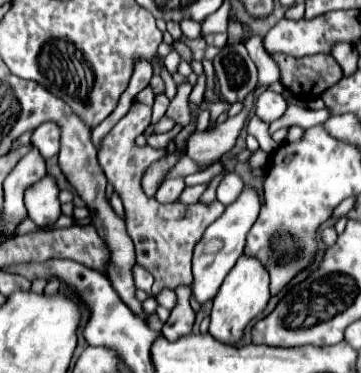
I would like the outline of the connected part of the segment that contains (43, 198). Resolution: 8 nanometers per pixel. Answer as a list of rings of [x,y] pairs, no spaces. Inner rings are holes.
[[[45,175],[25,191],[27,217],[37,223],[37,227],[53,225],[61,215],[61,203],[57,199],[59,187],[51,175]]]

